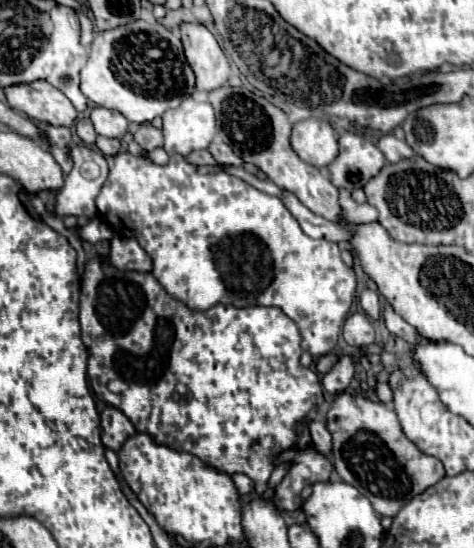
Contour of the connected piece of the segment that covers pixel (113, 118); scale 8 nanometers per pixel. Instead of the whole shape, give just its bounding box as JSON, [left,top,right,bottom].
[90,107,128,139]

